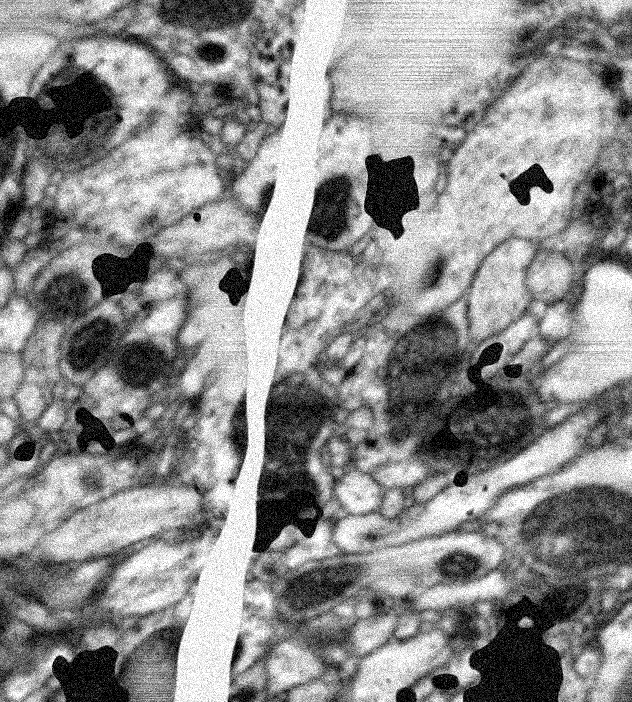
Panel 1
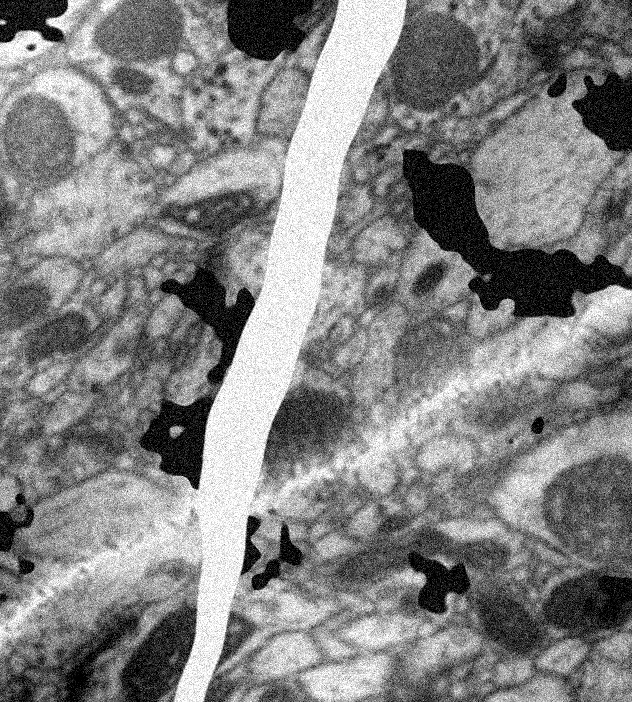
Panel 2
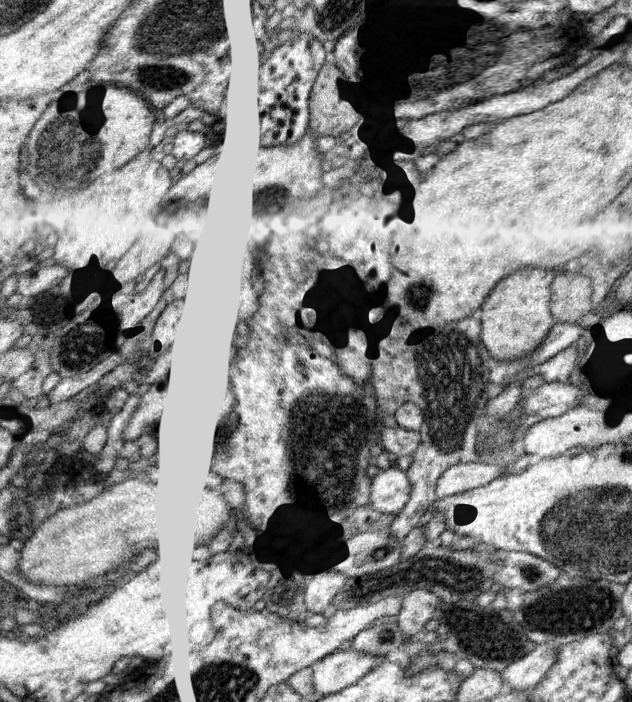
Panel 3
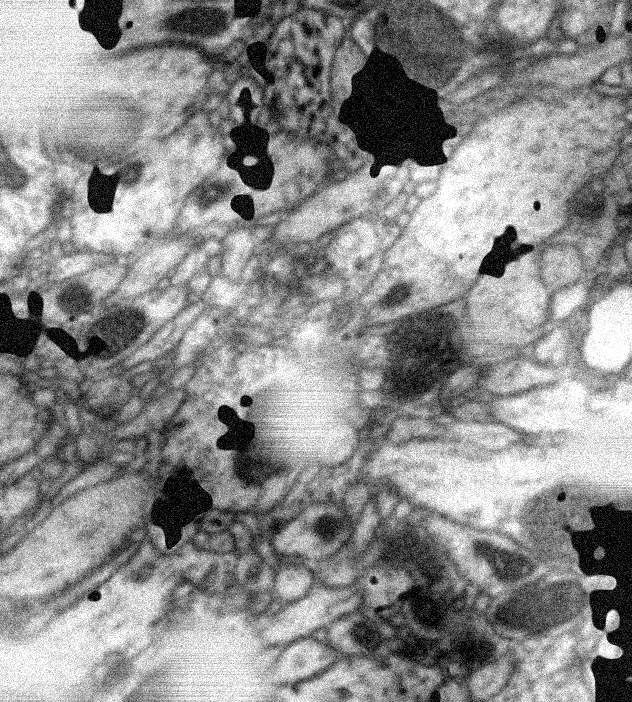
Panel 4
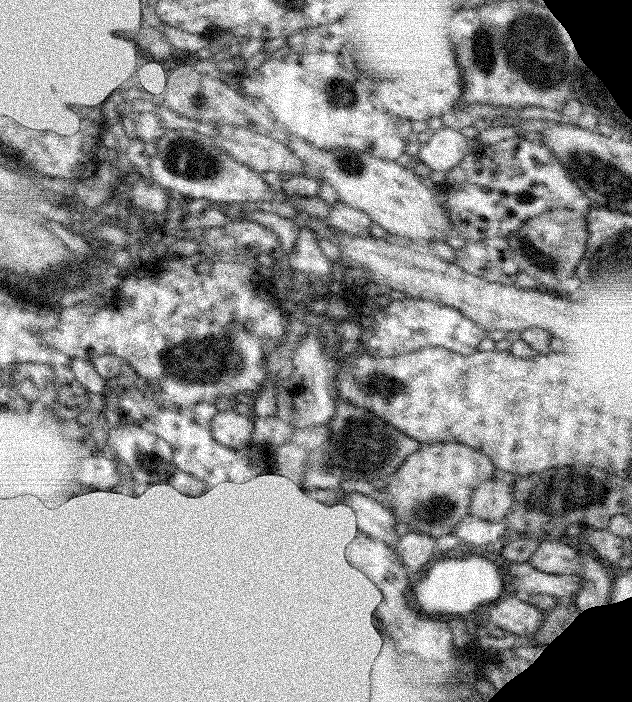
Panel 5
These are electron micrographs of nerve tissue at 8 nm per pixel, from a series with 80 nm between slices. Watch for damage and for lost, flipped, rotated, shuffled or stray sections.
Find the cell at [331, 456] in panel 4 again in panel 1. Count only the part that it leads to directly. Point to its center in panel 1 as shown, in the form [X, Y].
[359, 493]

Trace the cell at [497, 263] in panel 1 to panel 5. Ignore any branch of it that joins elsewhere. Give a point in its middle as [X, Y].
[430, 493]

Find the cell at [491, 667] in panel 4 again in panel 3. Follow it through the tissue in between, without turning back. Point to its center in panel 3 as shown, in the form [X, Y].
[524, 675]

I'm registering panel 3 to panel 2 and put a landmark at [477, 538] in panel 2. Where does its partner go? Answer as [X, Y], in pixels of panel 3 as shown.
[470, 560]

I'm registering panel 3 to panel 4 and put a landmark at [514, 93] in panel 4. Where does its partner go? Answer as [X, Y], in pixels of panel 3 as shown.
[570, 83]

